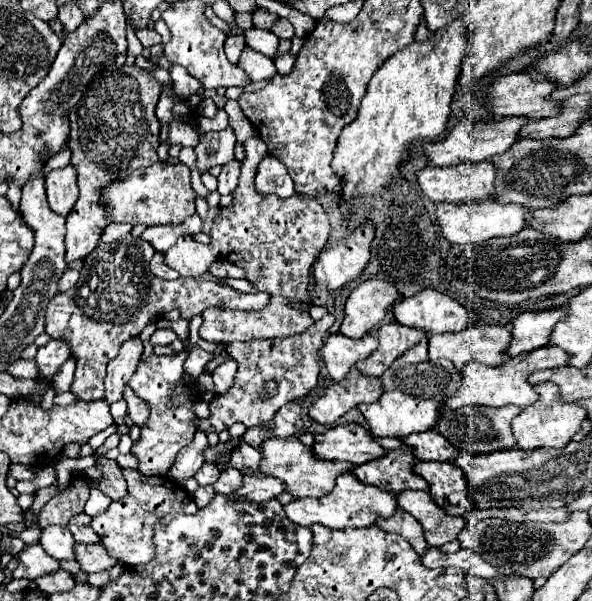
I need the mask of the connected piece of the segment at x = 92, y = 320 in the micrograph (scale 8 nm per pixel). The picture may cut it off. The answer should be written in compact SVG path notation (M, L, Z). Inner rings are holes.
M124 235L116 243L100 243L86 259L84 267L80 271L80 281L74 285L72 291L58 293L46 309L46 333L54 339L62 339L70 345L72 357L76 359L76 373L74 373L74 383L70 391L78 395L82 401L96 401L104 397L104 377L106 377L106 365L110 359L116 357L120 351L120 345L128 341L128 337L138 337L140 331L150 323L160 317L164 317L168 311L178 309L182 313L182 319L192 321L196 315L202 315L204 309L208 307L218 307L218 309L244 309L244 311L260 311L264 305L268 305L270 297L268 293L240 293L232 289L226 283L216 283L204 277L198 279L184 279L178 277L176 281L164 281L158 279L150 271L150 257L152 257L152 245L142 241L142 239L132 239L132 235Z

